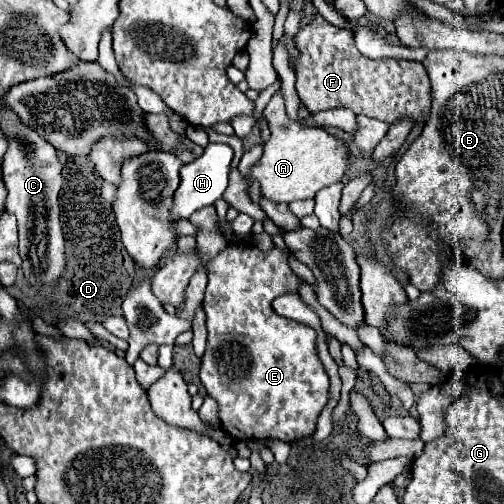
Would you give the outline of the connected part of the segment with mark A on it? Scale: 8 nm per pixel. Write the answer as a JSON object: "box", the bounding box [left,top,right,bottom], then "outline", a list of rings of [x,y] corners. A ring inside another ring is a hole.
{"box":[250,92,350,202],"outline":[[[278,92],[264,108],[262,114],[271,129],[264,156],[252,166],[250,176],[260,182],[262,194],[274,202],[294,202],[314,198],[320,188],[340,182],[350,166],[350,150],[342,138],[336,138],[324,128],[302,126],[286,116],[282,92]]]}

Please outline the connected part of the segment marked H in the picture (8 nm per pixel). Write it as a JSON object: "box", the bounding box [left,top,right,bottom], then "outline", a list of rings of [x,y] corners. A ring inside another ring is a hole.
{"box":[172,144,234,218],"outline":[[[208,144],[204,154],[196,158],[194,162],[180,168],[180,188],[176,190],[176,206],[172,208],[172,214],[178,218],[190,218],[196,210],[214,204],[218,198],[222,198],[224,190],[228,188],[228,174],[230,174],[230,162],[234,158],[234,150],[228,144]]]}

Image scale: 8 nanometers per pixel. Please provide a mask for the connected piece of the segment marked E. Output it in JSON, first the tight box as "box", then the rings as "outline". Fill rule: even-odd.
{"box":[200,244,330,442],"outline":[[[228,244],[220,256],[208,262],[208,286],[204,296],[208,344],[202,356],[200,380],[210,398],[220,406],[222,428],[234,440],[250,438],[278,438],[290,442],[306,434],[316,432],[316,420],[322,408],[328,404],[330,378],[318,358],[316,330],[296,320],[278,316],[272,308],[272,300],[282,294],[298,294],[300,278],[288,264],[288,252],[282,248],[270,248],[268,252],[252,244]]]}

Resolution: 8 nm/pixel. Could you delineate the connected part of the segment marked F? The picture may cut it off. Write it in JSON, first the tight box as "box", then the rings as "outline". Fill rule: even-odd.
{"box":[296,14,430,124],"outline":[[[320,14],[296,34],[300,60],[296,62],[296,90],[310,114],[350,108],[354,114],[394,124],[400,116],[424,122],[430,112],[430,80],[420,62],[380,58],[370,60],[354,46],[354,36],[326,22]]]}

